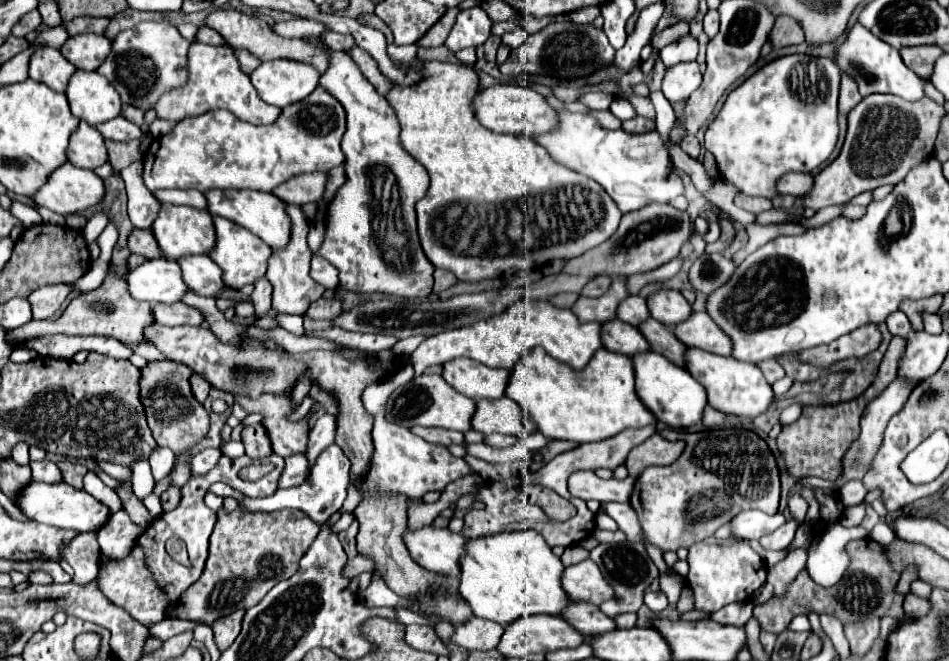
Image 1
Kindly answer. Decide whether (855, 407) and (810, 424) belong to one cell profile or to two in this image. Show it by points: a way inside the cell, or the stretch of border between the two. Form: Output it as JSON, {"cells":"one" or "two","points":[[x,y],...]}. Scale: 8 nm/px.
{"cells":"one","points":[[830,434]]}

